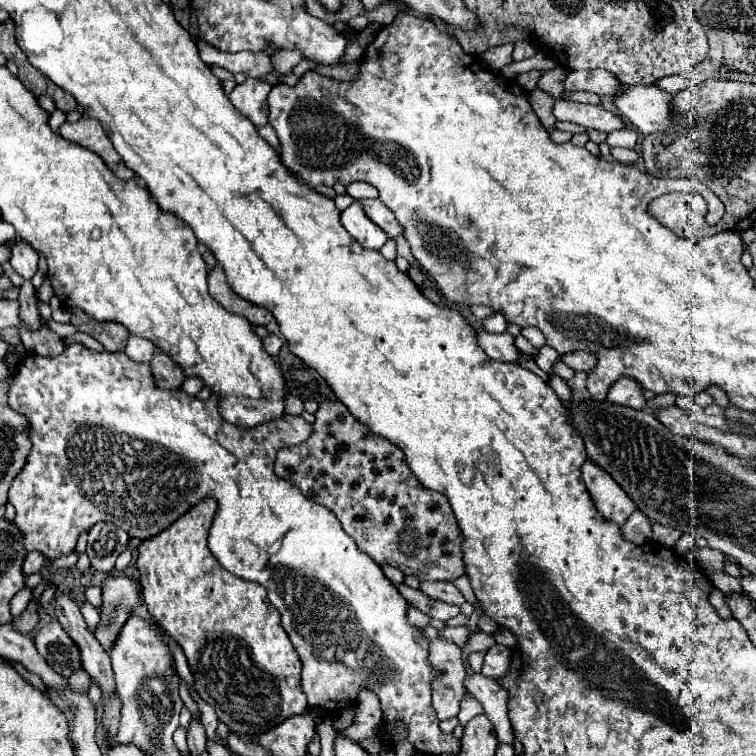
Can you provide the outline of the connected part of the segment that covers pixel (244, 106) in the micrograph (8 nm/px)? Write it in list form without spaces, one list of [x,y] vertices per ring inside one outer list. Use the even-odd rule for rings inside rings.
[[[247,77],[245,83],[241,83],[233,89],[229,99],[249,121],[253,121],[255,127],[263,127],[263,125],[267,125],[267,117],[269,117],[267,95],[271,89],[273,89],[273,85],[267,83],[265,79]]]

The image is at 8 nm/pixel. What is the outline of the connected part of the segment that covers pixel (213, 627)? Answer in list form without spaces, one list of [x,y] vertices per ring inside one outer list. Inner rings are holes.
[[[209,497],[201,501],[201,505],[193,505],[193,509],[169,525],[169,529],[163,529],[157,537],[149,537],[139,545],[137,569],[143,587],[143,603],[159,627],[181,645],[195,677],[195,689],[201,699],[215,709],[219,721],[237,735],[261,735],[283,723],[287,717],[307,713],[305,693],[299,683],[301,661],[281,627],[277,609],[267,599],[265,587],[231,575],[209,551],[207,531],[215,511],[217,501]],[[211,637],[219,637],[221,647],[211,647],[217,645]]]

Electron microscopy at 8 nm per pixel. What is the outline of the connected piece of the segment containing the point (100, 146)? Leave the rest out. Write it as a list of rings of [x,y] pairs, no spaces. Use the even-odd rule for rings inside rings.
[[[83,115],[75,123],[63,123],[59,129],[59,135],[71,143],[77,143],[77,145],[97,153],[119,179],[127,181],[127,179],[135,177],[135,173],[129,167],[125,167],[119,153],[113,149],[111,141],[109,141],[107,133],[103,131],[103,127],[99,125],[99,121]]]

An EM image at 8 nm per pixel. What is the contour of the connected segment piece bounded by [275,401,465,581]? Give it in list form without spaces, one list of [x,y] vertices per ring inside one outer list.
[[[325,401],[319,405],[315,417],[317,421],[313,425],[313,433],[305,443],[285,447],[277,453],[277,477],[285,477],[293,485],[297,485],[297,489],[301,489],[301,493],[309,501],[333,511],[343,531],[377,565],[395,567],[405,575],[415,575],[419,581],[455,581],[457,577],[461,577],[465,573],[461,533],[447,497],[437,491],[425,489],[403,461],[401,449],[377,435],[373,437],[373,433],[369,433],[369,429],[359,423],[343,403]]]

